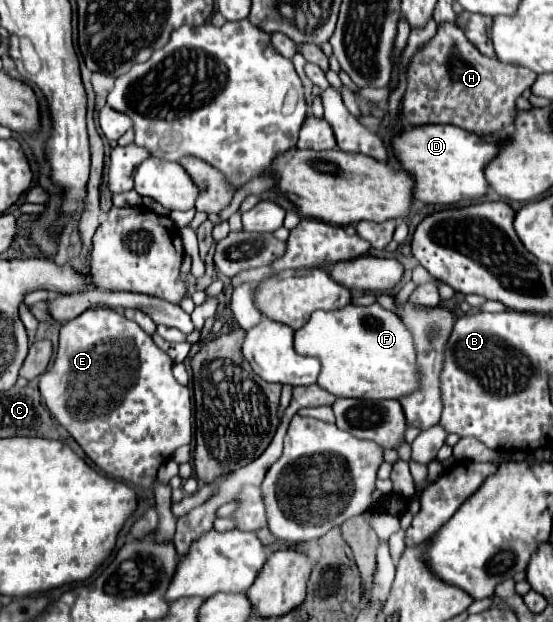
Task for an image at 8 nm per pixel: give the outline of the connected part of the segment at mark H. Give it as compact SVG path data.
M438 23L436 35L422 45L406 67L406 91L402 97L402 119L412 125L450 123L476 135L496 135L512 127L516 99L532 87L536 73L484 57L454 23Z

